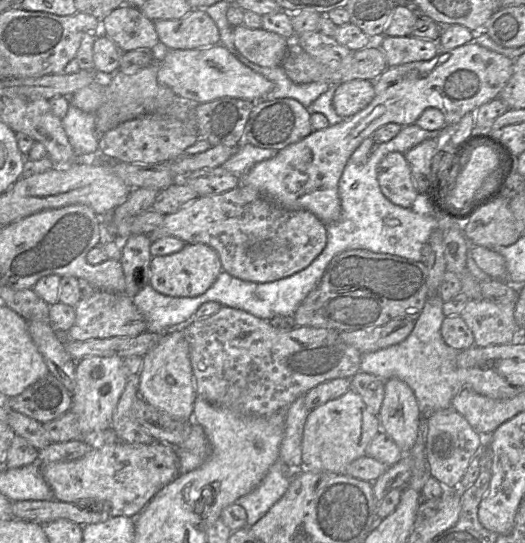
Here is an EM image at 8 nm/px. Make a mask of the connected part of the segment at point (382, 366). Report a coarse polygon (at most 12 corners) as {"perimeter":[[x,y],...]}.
{"perimeter":[[429,295],[405,340],[362,353],[361,372],[408,384],[427,419],[463,389],[461,350]]}

